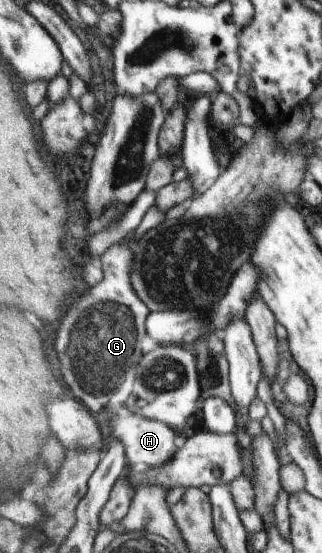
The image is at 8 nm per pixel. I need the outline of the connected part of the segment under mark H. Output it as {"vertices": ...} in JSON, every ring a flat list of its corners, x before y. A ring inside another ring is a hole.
{"vertices":[[137,414,113,417,111,429,114,441,126,445,129,465,139,465,141,462,150,467,164,466,176,454,181,441,183,441,180,432,175,431,165,422]]}

